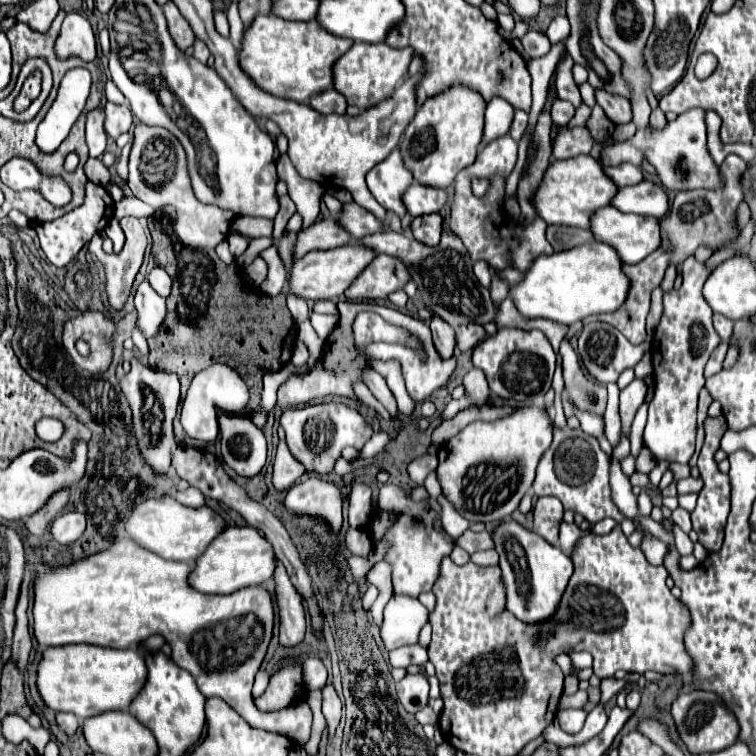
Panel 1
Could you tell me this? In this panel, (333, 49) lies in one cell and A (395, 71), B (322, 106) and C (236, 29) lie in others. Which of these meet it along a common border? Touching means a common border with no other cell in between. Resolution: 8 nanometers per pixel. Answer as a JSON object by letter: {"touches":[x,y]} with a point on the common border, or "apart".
{"A":{"touches":[336,61]},"B":{"touches":[319,93]},"C":{"touches":[241,39]}}

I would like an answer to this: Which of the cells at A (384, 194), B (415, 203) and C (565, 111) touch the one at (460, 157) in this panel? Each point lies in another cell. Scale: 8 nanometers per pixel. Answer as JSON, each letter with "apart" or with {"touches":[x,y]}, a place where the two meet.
{"A":{"touches":[405,164]},"B":{"touches":[430,185]},"C":"apart"}

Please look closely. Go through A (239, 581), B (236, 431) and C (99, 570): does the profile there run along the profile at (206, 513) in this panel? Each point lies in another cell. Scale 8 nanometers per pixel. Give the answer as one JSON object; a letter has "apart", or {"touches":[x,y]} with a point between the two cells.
{"A":{"touches":[209,545]},"B":"apart","C":{"touches":[155,553]}}

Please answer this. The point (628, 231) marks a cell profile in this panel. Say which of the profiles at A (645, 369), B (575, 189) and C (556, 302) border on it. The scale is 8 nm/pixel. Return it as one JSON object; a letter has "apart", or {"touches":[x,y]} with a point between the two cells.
{"A":"apart","B":{"touches":[594,212]},"C":{"touches":[612,249]}}

